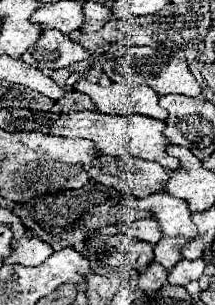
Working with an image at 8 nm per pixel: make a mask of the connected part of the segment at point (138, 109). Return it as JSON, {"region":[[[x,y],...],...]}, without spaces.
{"region":[[[81,79],[75,89],[89,95],[95,103],[95,109],[105,115],[145,115],[159,121],[167,119],[165,109],[161,109],[157,103],[157,93],[153,93],[153,89],[149,89],[147,85],[127,87],[109,83],[103,87],[99,83],[89,83]]]}

